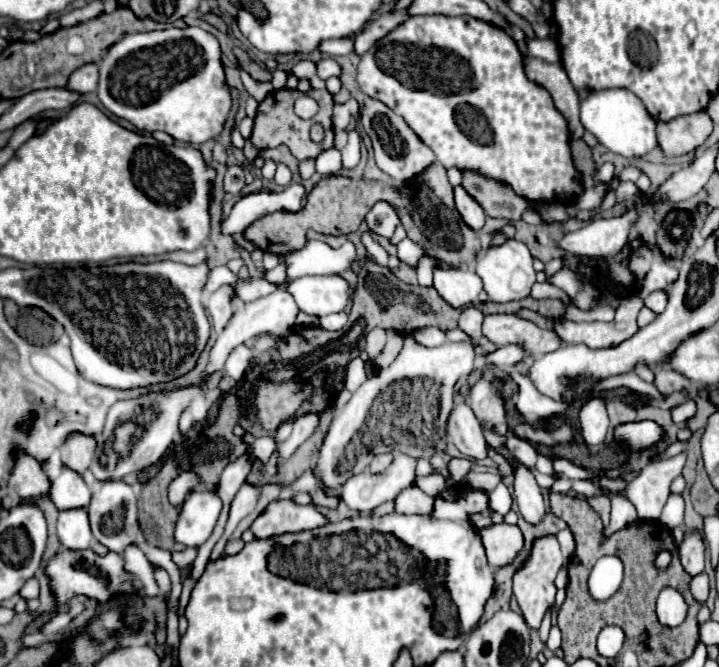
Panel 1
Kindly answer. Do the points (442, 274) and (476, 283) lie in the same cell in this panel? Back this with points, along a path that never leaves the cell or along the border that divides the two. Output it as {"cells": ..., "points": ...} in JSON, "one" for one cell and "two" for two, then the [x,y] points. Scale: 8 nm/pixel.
{"cells":"one","points":[[459,286]]}

